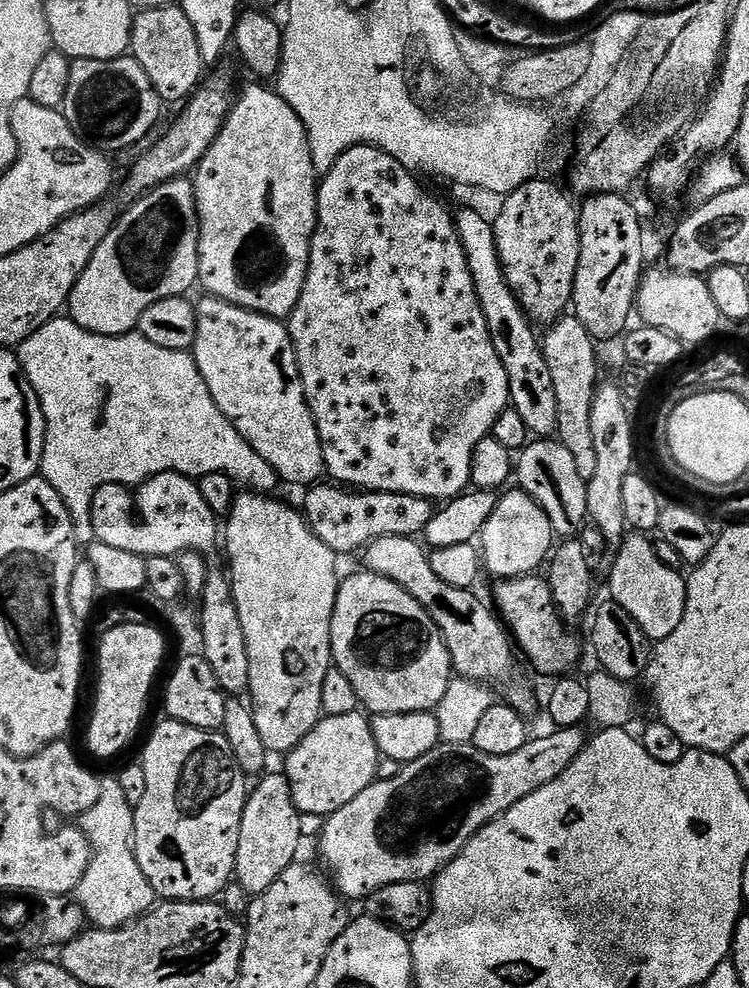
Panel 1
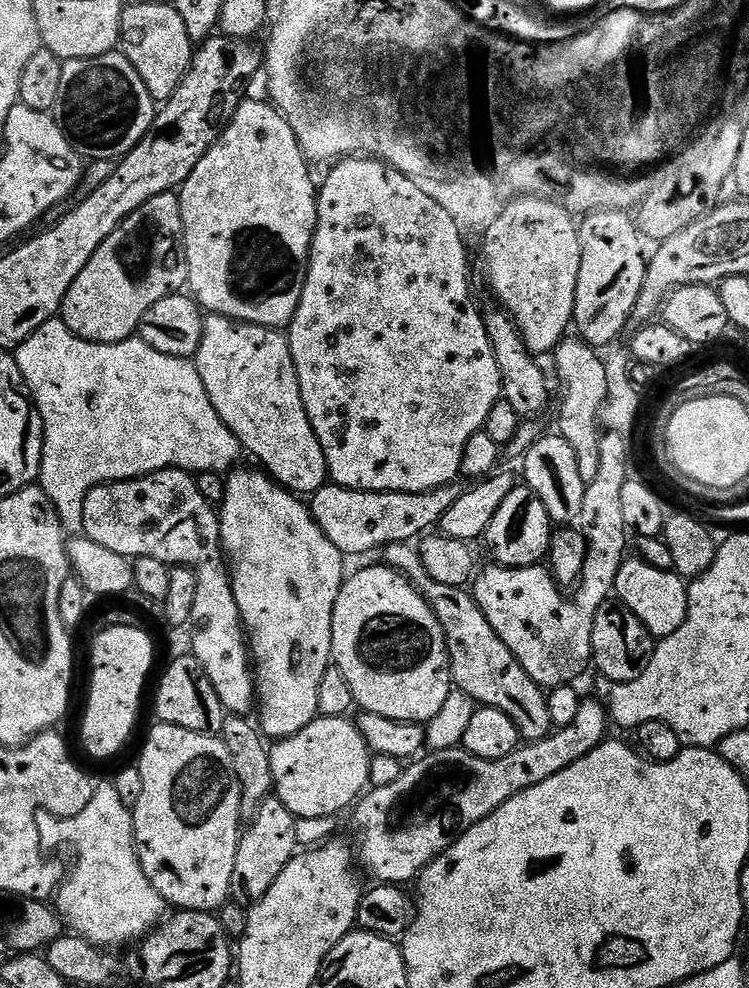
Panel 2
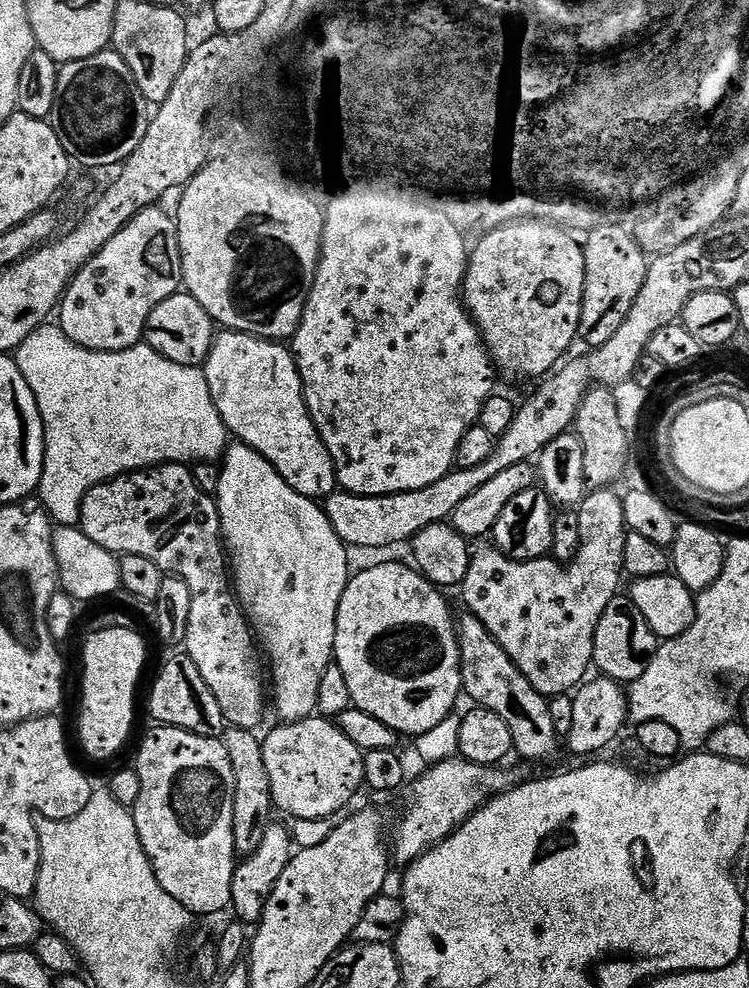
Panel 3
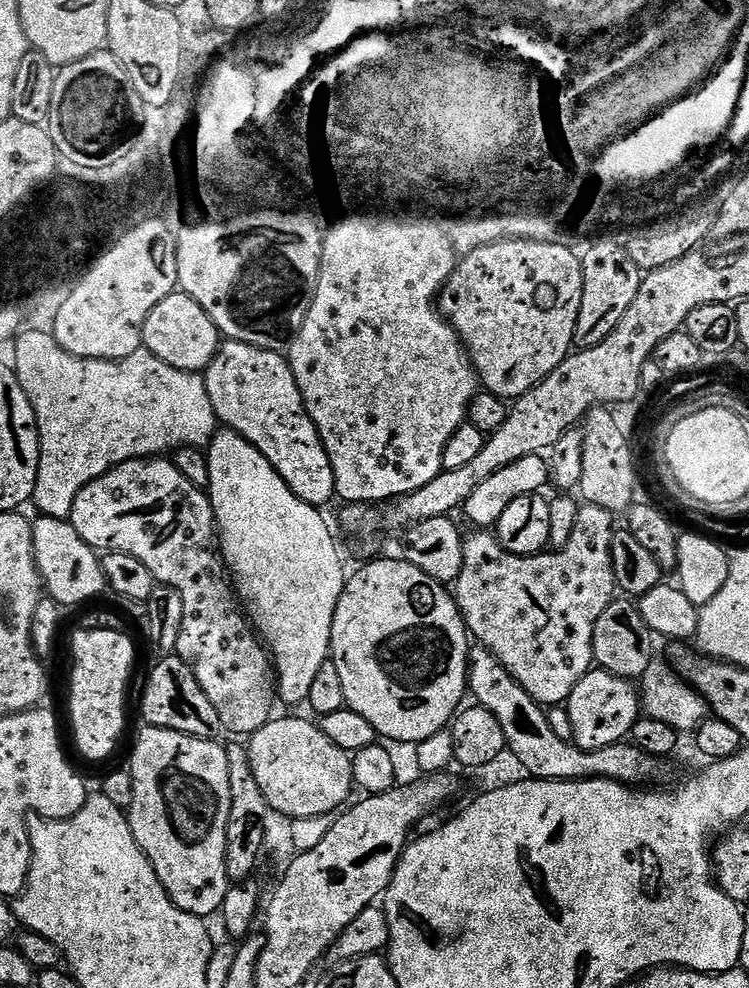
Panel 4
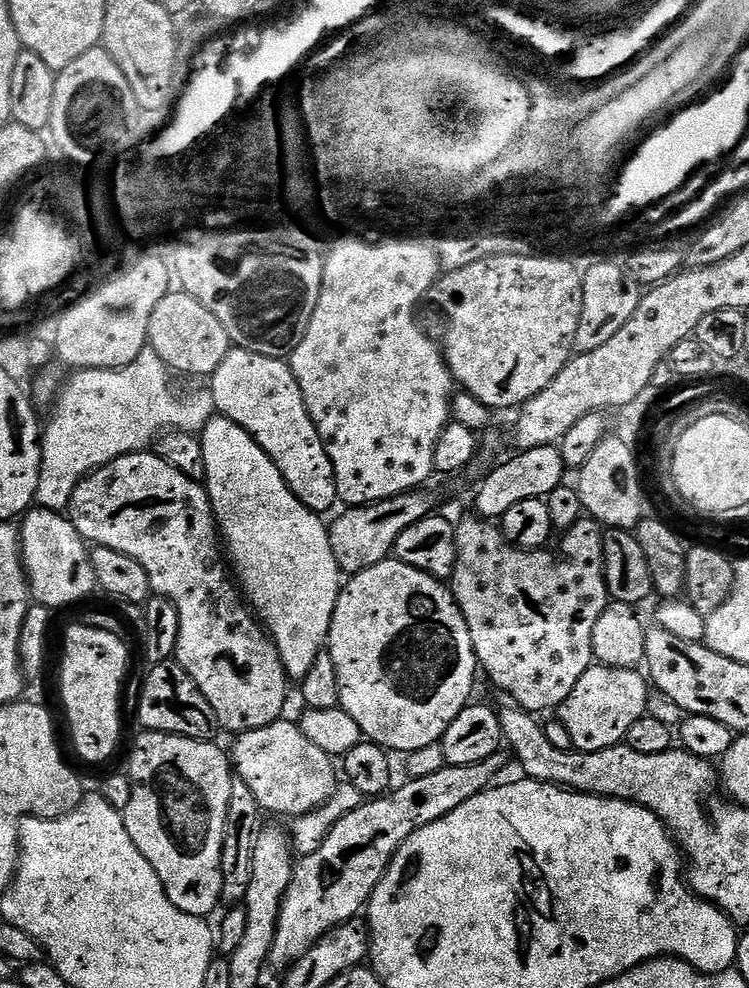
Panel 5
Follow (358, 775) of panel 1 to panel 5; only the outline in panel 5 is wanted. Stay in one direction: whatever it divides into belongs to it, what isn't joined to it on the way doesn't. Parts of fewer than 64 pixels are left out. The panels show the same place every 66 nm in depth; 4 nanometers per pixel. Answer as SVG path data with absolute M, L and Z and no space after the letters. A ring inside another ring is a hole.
M281 718L270 726L241 732L235 740L236 745L230 748L230 763L235 775L250 786L265 813L273 812L276 816L287 818L300 817L322 806L335 794L338 768L332 765L335 764L333 757L310 742L310 738L302 734L299 723L292 721L291 724L288 718Z

